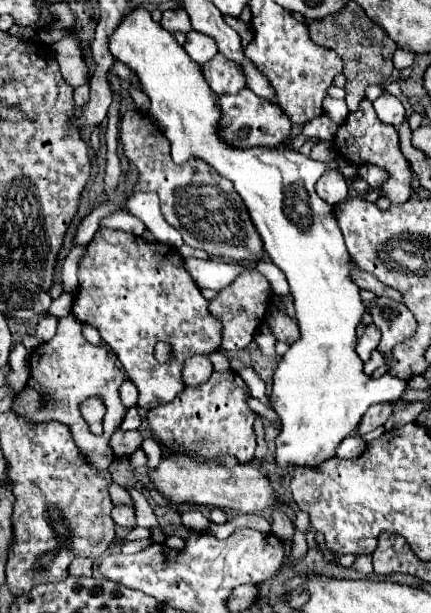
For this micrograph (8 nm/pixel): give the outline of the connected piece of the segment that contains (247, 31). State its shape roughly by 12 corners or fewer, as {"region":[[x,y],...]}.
{"region":[[225,17],[227,25],[239,33],[243,47],[251,43],[253,29],[237,17]]}

